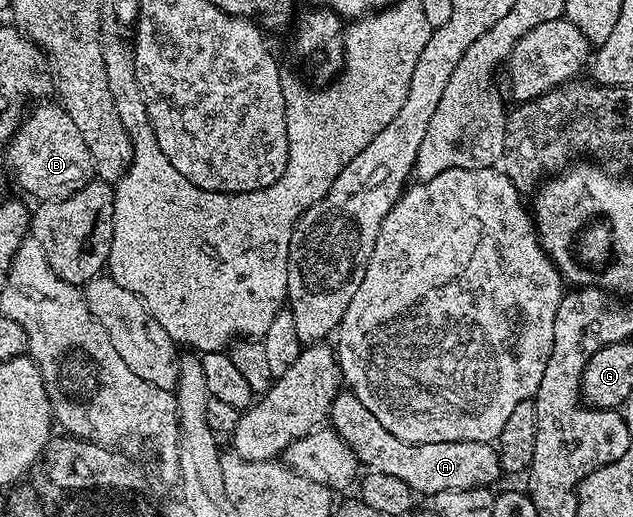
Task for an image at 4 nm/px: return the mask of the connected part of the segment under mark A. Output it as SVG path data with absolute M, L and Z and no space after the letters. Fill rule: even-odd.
M342 390L332 403L330 411L330 427L333 432L338 433L342 439L350 446L350 450L355 454L357 461L365 469L382 474L390 474L394 478L406 482L410 486L413 494L424 495L424 498L430 498L442 490L470 490L471 488L486 488L495 485L495 480L502 476L500 466L500 453L491 443L482 442L426 442L425 444L411 444L402 442L362 406L362 402L351 392L351 390Z

